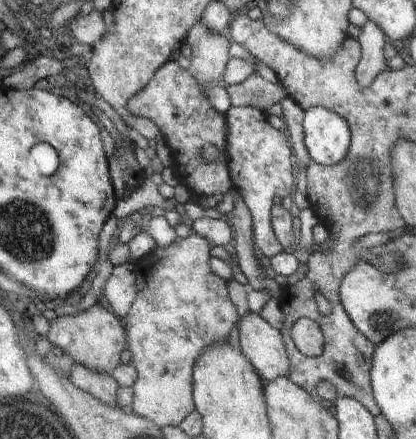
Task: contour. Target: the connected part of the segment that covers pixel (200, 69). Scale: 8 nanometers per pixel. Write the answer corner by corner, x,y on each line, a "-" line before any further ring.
202,19
190,29
185,44
192,47
190,70
199,82
209,84
223,79
231,43
229,37
208,31

